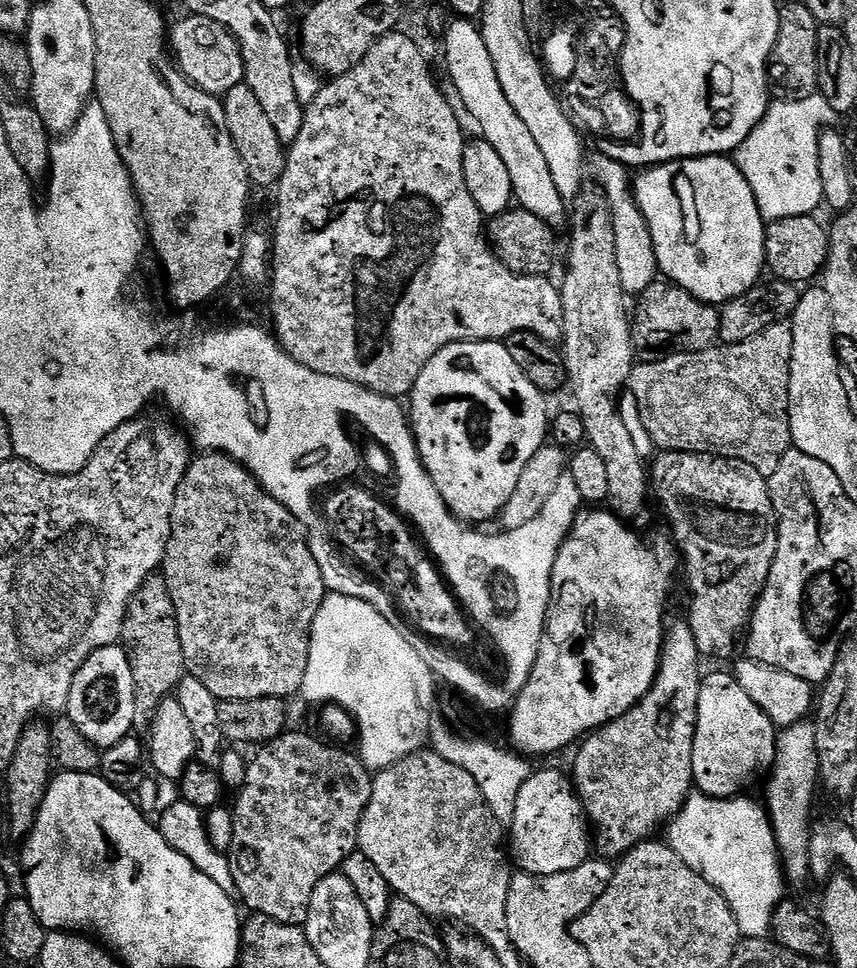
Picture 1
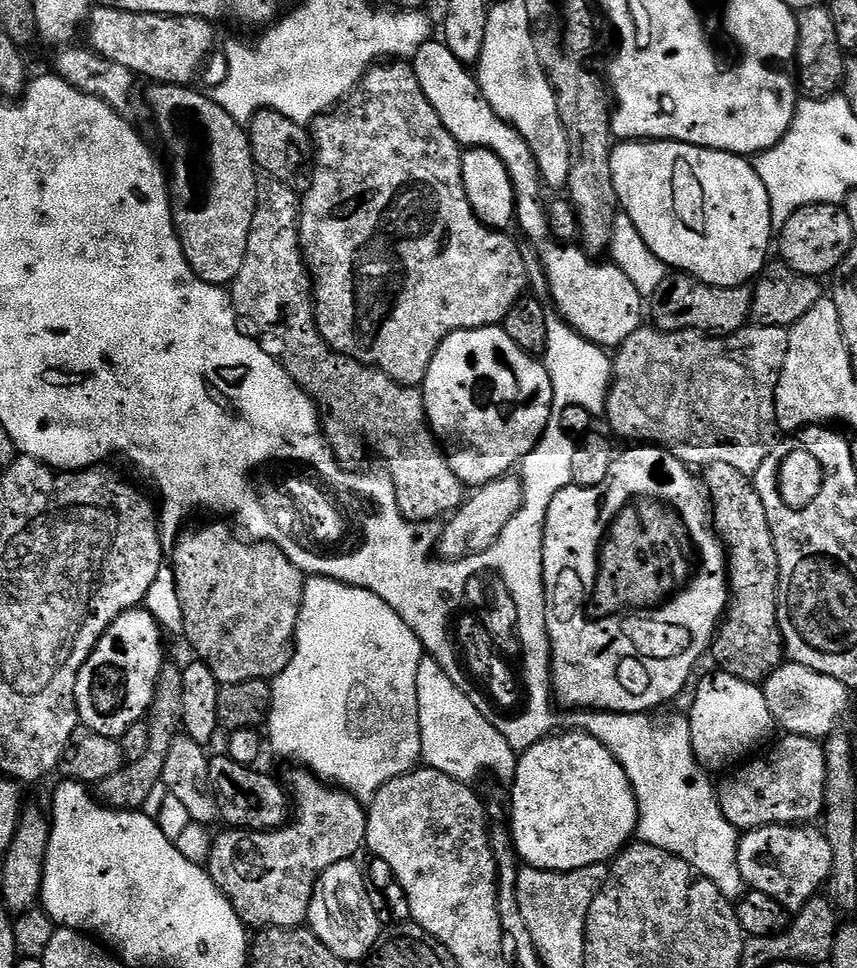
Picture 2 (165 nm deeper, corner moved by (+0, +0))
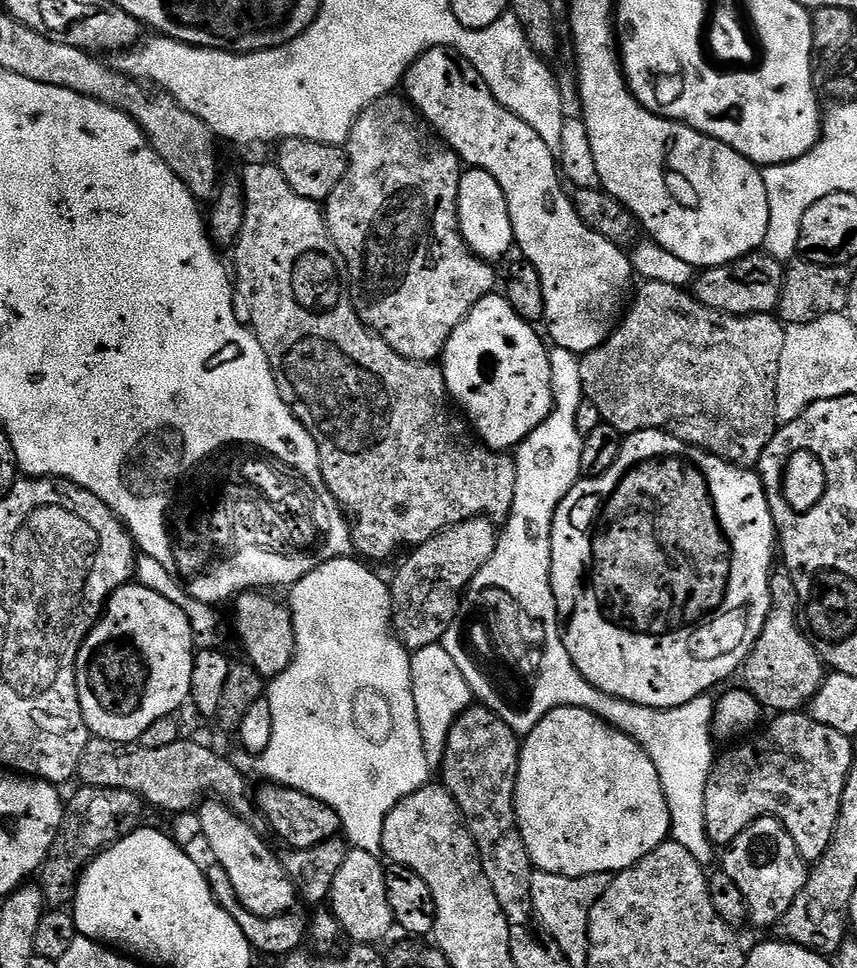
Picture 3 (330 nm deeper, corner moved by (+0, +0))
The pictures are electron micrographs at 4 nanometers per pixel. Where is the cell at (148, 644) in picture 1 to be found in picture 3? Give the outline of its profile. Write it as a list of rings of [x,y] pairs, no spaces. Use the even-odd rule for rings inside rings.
[[[87,786],[77,787],[77,792],[67,797],[64,821],[60,833],[50,846],[50,854],[44,859],[44,867],[38,873],[38,882],[44,891],[44,899],[52,906],[68,906],[76,899],[76,887],[84,869],[95,856],[112,844],[126,838],[141,827],[146,809],[145,800],[130,790],[102,788],[98,794]]]

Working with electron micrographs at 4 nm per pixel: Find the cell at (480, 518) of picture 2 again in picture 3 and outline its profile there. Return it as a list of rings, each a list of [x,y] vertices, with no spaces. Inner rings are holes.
[[[475,516],[439,532],[424,544],[415,545],[407,553],[404,565],[390,580],[392,627],[405,648],[415,650],[443,641],[446,630],[457,623],[456,611],[460,608],[462,593],[478,570],[486,566],[496,547],[497,525],[487,516]]]

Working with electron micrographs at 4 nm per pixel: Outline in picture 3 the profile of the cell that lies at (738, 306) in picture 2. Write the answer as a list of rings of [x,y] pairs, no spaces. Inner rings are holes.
[[[763,250],[751,252],[749,256],[744,256],[742,259],[729,264],[723,264],[717,268],[703,269],[695,277],[690,291],[698,302],[702,302],[708,308],[724,312],[727,316],[767,316],[775,313],[780,307],[782,286],[784,285],[784,270],[785,265],[781,261],[775,260],[769,252]]]

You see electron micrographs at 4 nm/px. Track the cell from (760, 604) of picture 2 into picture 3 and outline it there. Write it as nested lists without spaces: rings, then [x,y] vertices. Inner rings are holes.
[[[780,566],[773,571],[770,579],[772,609],[766,618],[766,626],[762,626],[758,642],[744,660],[743,683],[754,694],[761,709],[768,711],[769,708],[772,714],[799,712],[811,705],[813,697],[823,686],[826,665],[800,626],[798,590],[791,572]]]

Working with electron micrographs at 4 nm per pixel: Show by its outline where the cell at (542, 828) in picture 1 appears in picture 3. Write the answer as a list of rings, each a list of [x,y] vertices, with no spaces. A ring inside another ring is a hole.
[[[581,708],[550,710],[550,714],[546,714],[546,718],[542,718],[542,722],[538,722],[538,726],[534,726],[534,730],[530,730],[523,737],[520,746],[520,765],[516,775],[516,821],[533,865],[541,872],[562,874],[570,878],[582,878],[603,872],[615,874],[633,868],[640,863],[642,858],[646,858],[646,854],[653,852],[659,844],[665,843],[672,831],[670,806],[666,802],[662,778],[658,774],[654,762],[650,762],[650,754],[646,754],[646,750],[642,746],[638,746],[638,742],[627,736],[625,732],[611,728],[605,720],[598,718],[590,710]]]

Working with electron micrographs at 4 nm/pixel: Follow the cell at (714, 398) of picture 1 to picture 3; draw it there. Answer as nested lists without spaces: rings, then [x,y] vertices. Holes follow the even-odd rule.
[[[644,282],[639,286],[640,289],[638,289],[639,287],[635,289],[636,297],[634,297],[634,292],[620,323],[608,335],[608,340],[602,342],[602,346],[585,352],[579,357],[578,383],[583,395],[590,402],[594,402],[594,406],[598,406],[601,421],[614,426],[614,430],[618,430],[625,437],[633,436],[635,432],[658,430],[687,444],[693,444],[695,448],[704,448],[707,452],[712,452],[714,455],[736,464],[739,468],[752,468],[759,465],[762,454],[778,427],[776,383],[778,382],[778,362],[782,362],[785,325],[772,314],[767,316],[727,316],[724,312],[706,307],[702,302],[696,300],[691,291],[682,288],[666,286],[658,282]]]

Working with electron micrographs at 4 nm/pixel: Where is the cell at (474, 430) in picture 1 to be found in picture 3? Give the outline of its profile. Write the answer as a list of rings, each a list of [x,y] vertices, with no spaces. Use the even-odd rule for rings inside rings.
[[[493,294],[482,298],[482,302],[478,302],[470,310],[470,314],[452,331],[444,347],[442,367],[449,397],[454,401],[455,407],[457,404],[465,412],[463,415],[480,443],[494,452],[508,452],[519,448],[520,443],[552,412],[552,357],[549,345],[542,336],[540,341],[536,331],[533,325],[516,313],[514,306],[510,306],[504,295]]]

